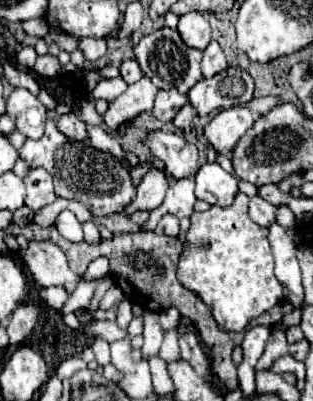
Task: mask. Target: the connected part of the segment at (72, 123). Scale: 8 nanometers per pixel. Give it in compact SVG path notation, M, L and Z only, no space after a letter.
M72 112L60 116L56 126L70 140L86 140L86 124L80 118L76 118L76 114L72 114Z

